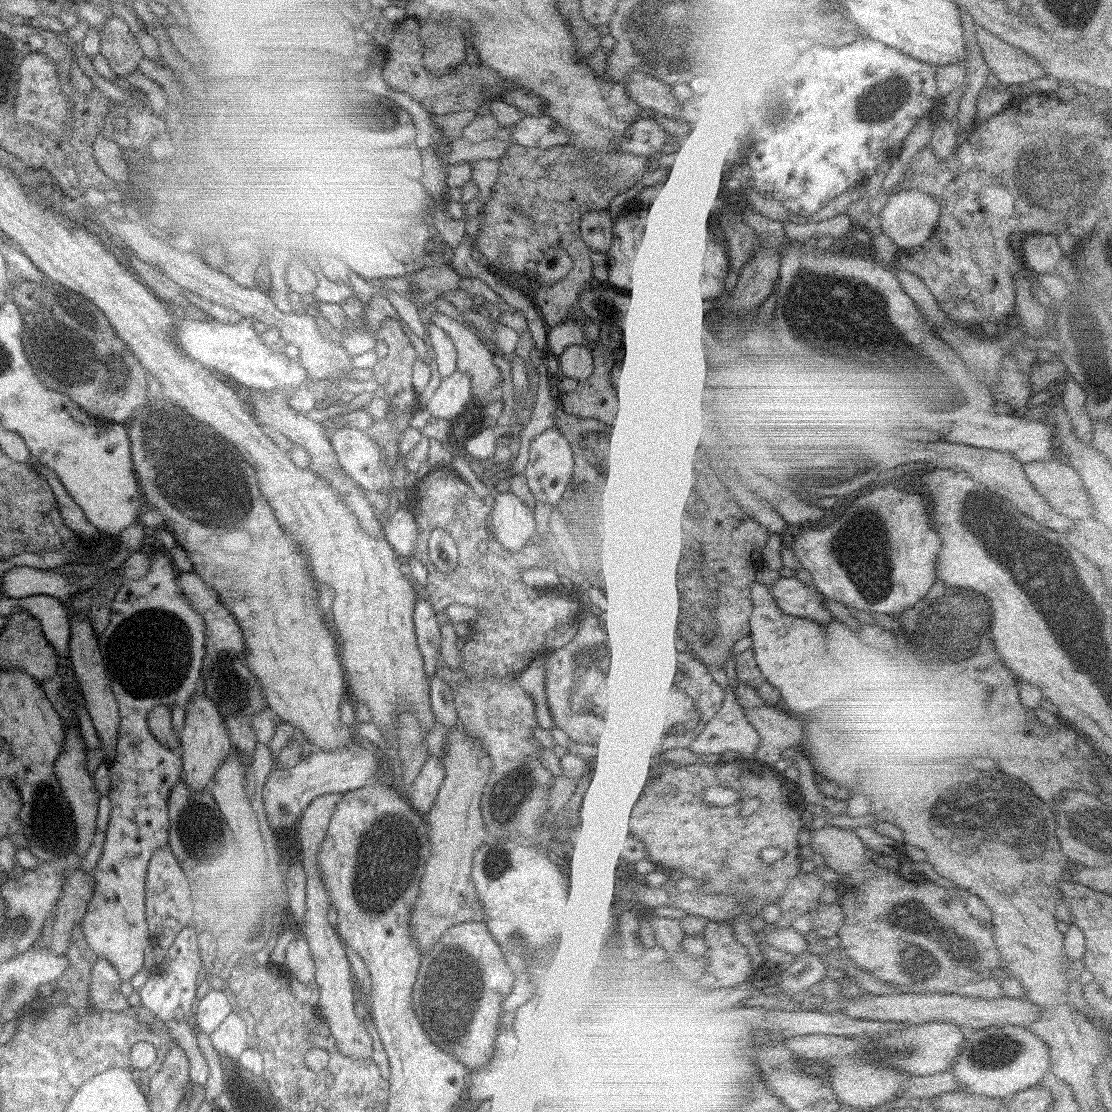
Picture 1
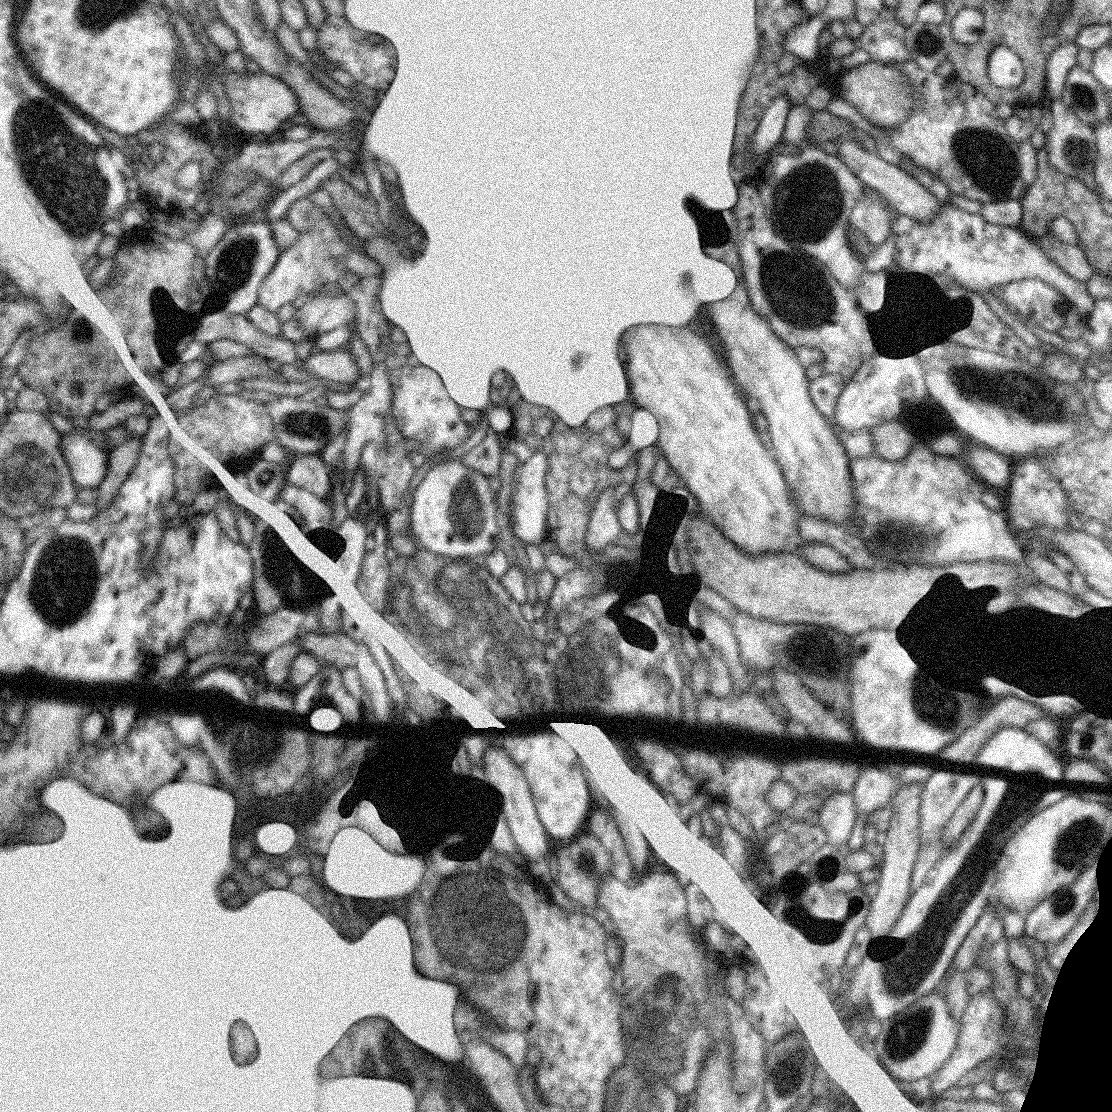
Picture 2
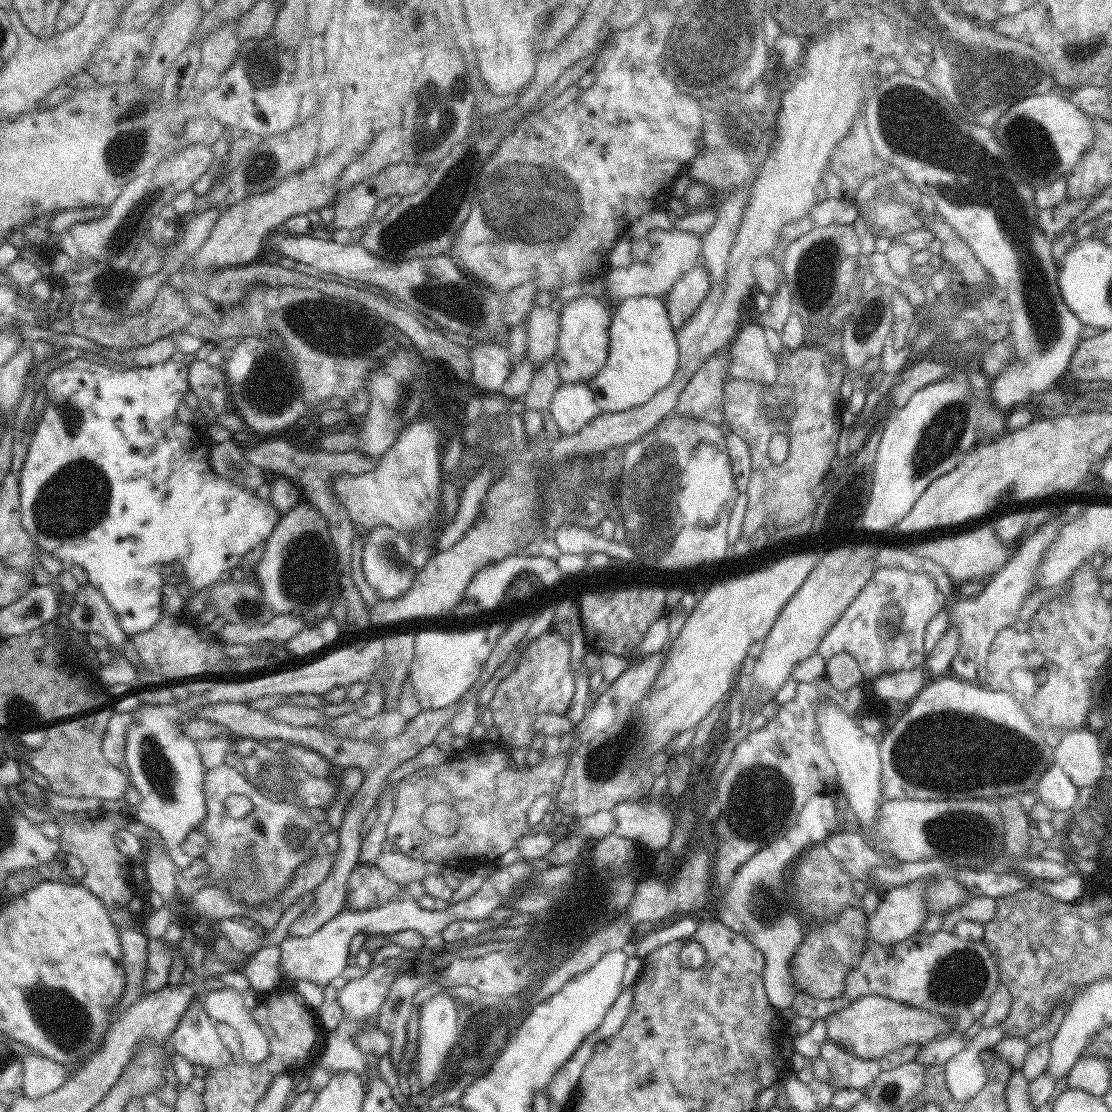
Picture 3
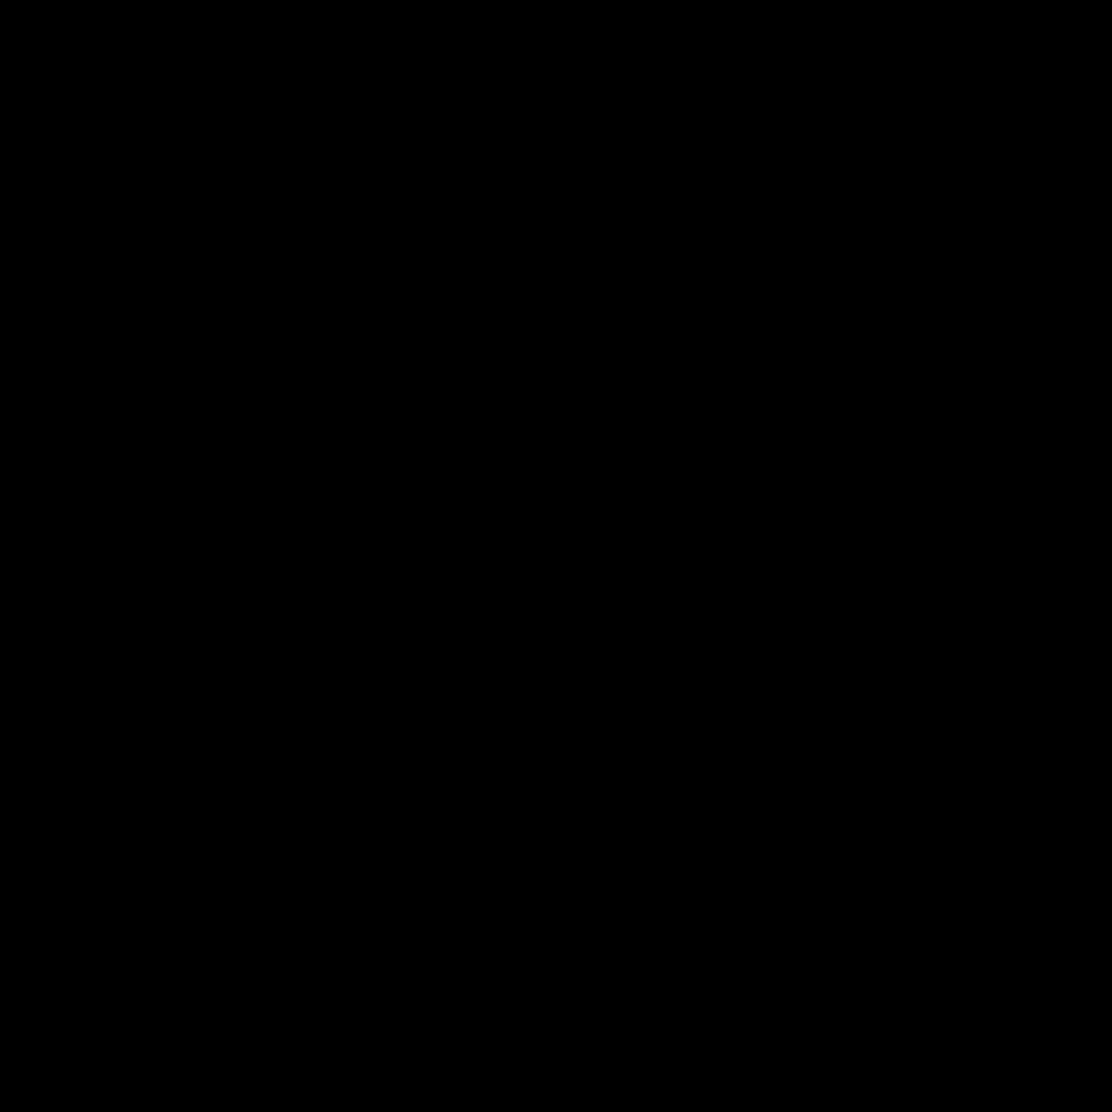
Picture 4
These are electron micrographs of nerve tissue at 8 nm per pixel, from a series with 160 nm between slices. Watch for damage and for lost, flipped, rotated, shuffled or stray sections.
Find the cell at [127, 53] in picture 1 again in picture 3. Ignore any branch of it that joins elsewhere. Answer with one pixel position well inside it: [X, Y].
[189, 1107]

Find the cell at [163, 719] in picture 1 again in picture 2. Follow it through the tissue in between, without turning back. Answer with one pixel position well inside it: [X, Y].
[870, 217]

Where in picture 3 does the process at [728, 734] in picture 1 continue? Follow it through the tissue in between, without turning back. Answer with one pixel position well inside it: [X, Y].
[742, 467]

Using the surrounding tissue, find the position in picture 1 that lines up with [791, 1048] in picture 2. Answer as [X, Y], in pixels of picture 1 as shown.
[994, 959]

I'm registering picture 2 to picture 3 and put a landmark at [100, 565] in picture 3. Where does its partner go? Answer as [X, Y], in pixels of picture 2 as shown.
[122, 503]

